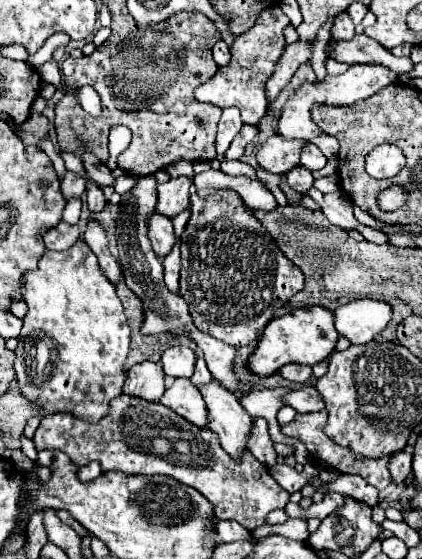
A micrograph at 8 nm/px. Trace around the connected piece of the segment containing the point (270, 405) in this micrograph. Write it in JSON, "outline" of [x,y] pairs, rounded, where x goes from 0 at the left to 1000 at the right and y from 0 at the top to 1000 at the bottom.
{"outline":[[[654,692],[654,696],[611,696],[592,699],[588,707],[569,710],[573,728],[588,735],[592,746],[626,746],[640,764],[640,782],[649,792],[687,792],[692,782],[673,782],[664,775],[664,760],[654,750],[654,739],[673,728],[668,710],[682,703],[682,692]]]}

